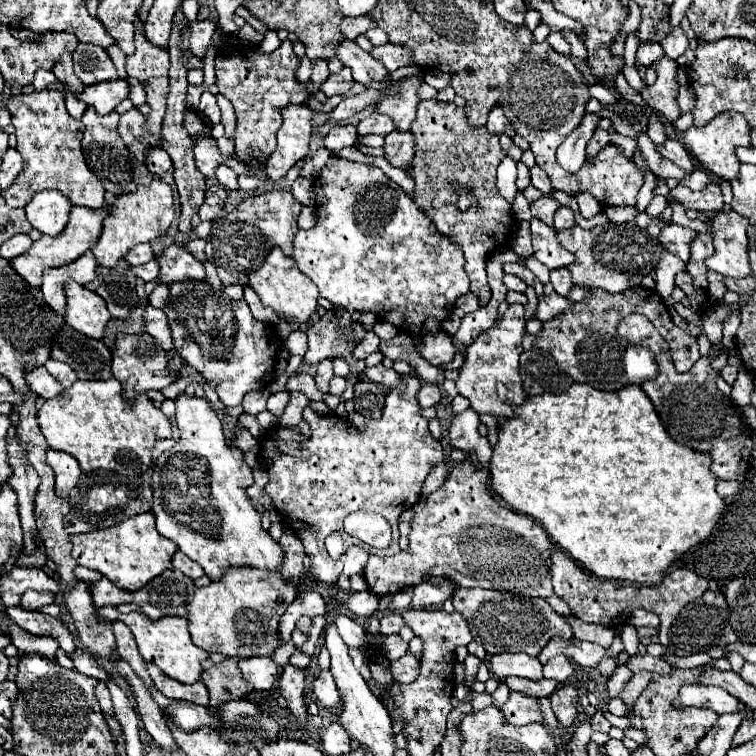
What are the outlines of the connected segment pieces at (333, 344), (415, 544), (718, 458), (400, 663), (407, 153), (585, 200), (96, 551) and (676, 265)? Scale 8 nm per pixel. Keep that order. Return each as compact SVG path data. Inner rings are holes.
M332 307L308 329L308 353L304 363L320 363L324 359L348 357L362 341L366 329L360 321L352 321L346 309Z
M470 459L460 461L450 471L446 483L432 495L428 495L422 511L412 519L412 533L408 549L400 551L394 557L376 557L370 555L366 565L366 583L376 595L392 595L406 587L414 587L422 583L424 575L428 577L448 577L460 587L482 587L496 591L514 591L526 597L542 597L550 601L550 605L564 617L570 617L572 611L560 599L550 583L550 567L552 567L552 551L556 545L550 541L546 531L526 515L514 513L510 507L500 505L492 495L488 495L488 469L482 465L474 465Z
M628 315L618 323L618 333L632 345L642 345L654 351L660 375L652 381L642 383L640 387L644 393L652 399L656 413L660 415L668 435L680 443L686 445L694 451L706 453L712 457L710 471L718 479L734 479L734 481L744 481L746 473L750 469L750 447L752 439L740 439L742 431L742 421L734 417L732 413L732 403L730 399L714 387L714 379L718 373L710 367L710 361L720 353L720 347L714 347L714 353L708 357L700 357L698 363L688 371L688 373L678 373L672 369L672 359L668 351L668 343L660 337L656 327L644 317L644 315ZM696 391L700 391L700 397L694 399ZM736 433L736 435L734 435Z
M406 653L404 657L392 661L392 675L400 683L412 683L418 677L420 663L412 653Z
M392 131L390 135L384 137L384 151L386 151L386 159L392 167L404 169L410 165L412 161L412 153L414 153L414 141L412 141L412 133L400 133L400 131Z
M578 193L576 195L576 201L578 201L578 207L580 207L580 213L584 219L592 219L596 213L600 213L600 203L590 195L590 193Z
M140 513L126 521L120 521L108 529L80 533L72 537L72 557L78 565L94 569L108 577L114 585L126 591L138 591L148 581L158 577L164 569L170 569L170 559L178 551L178 545L160 537L154 523L154 513Z
M668 250L662 251L662 259L655 270L656 285L655 291L660 295L664 302L670 297L674 287L674 279L677 273L686 268L686 263L675 255L669 253Z

